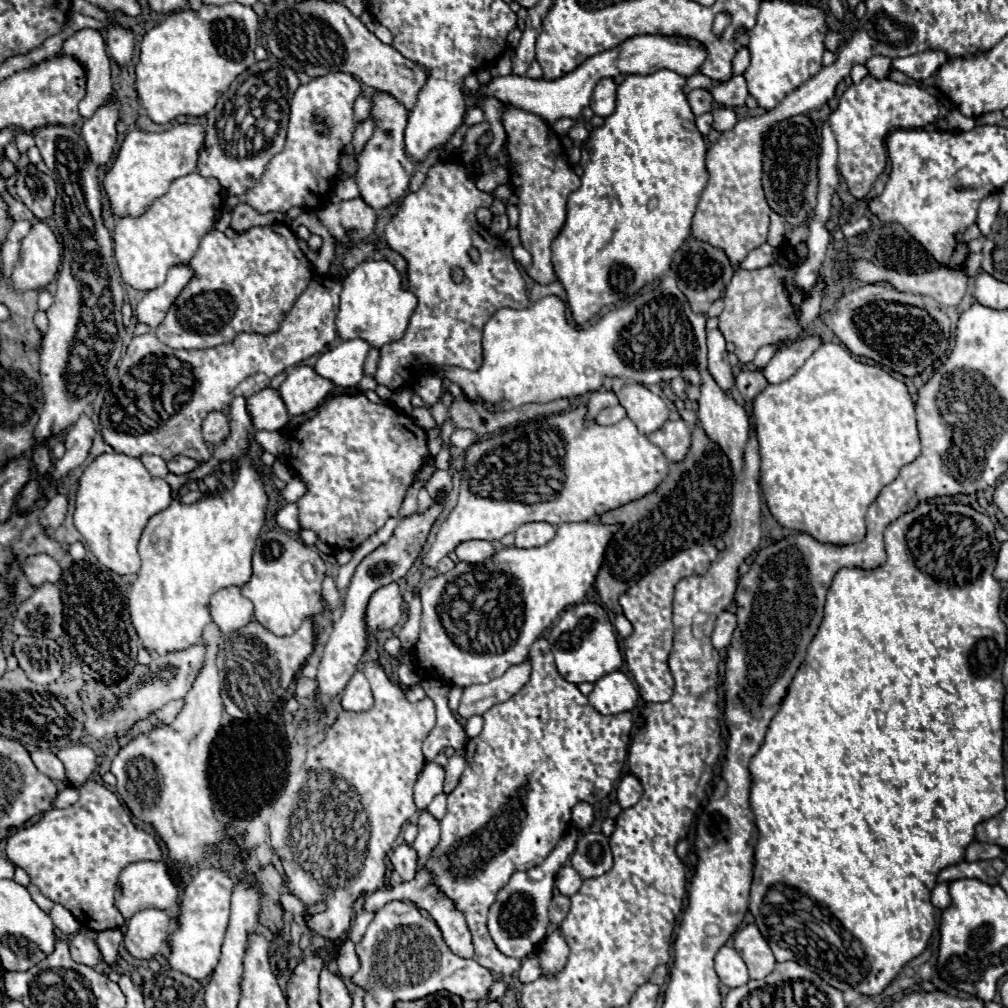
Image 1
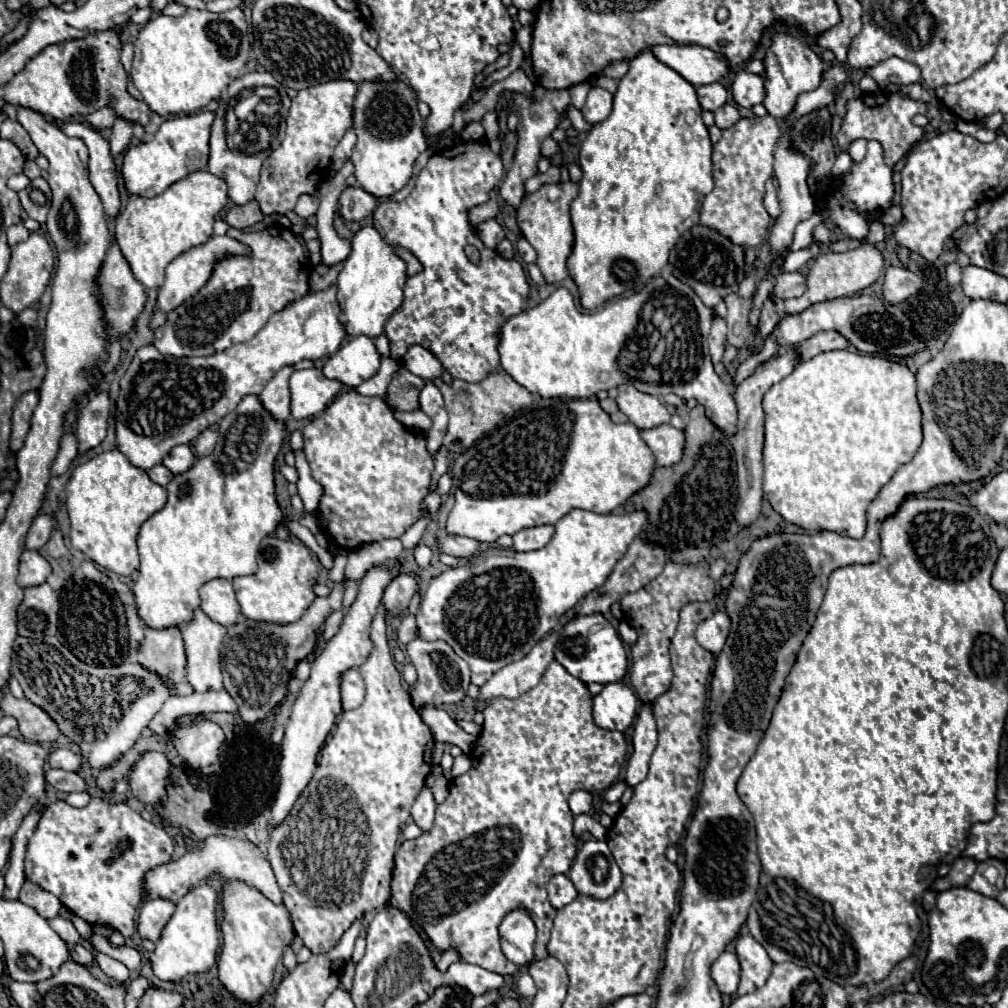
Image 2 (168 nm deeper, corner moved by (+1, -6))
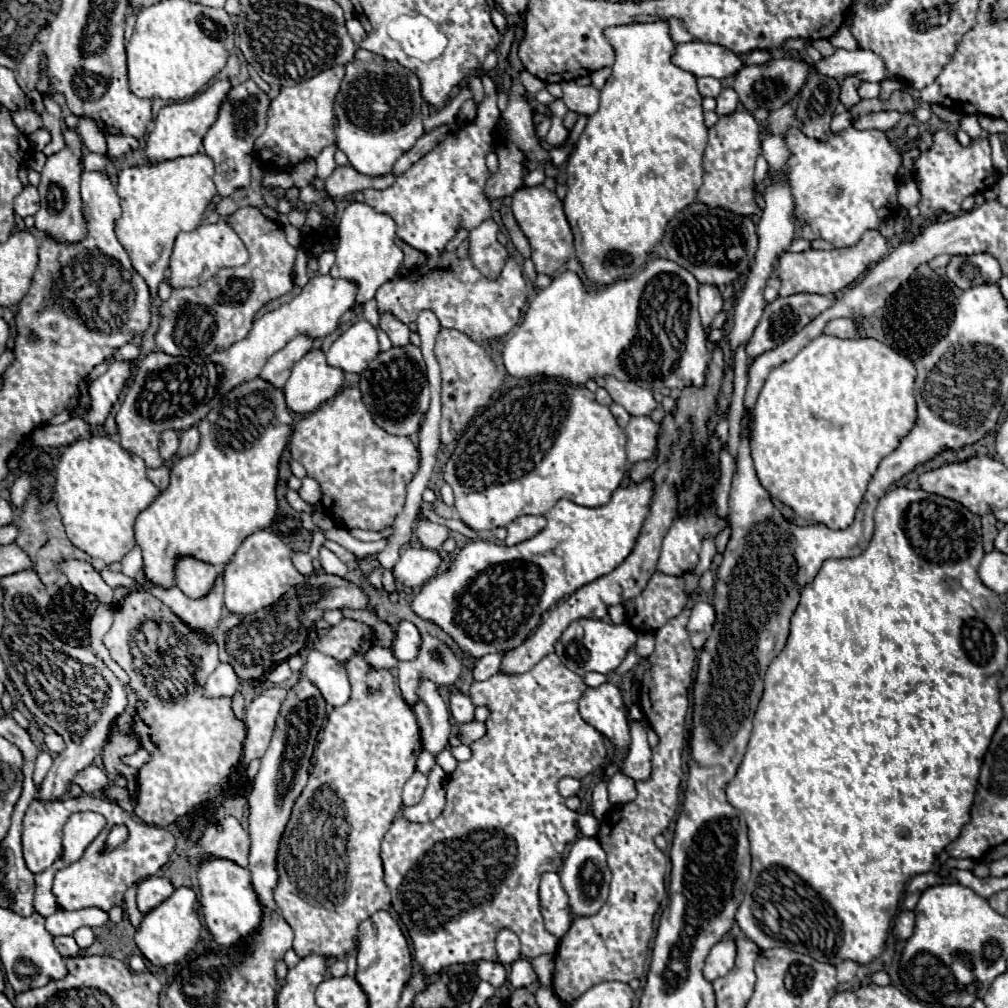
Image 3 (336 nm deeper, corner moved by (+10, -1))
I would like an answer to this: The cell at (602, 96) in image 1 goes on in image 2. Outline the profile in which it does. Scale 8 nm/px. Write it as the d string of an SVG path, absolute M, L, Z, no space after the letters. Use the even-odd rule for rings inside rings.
M593 86L587 94L585 106L581 108L581 114L589 124L597 124L609 116L611 106L613 106L613 96L607 90Z

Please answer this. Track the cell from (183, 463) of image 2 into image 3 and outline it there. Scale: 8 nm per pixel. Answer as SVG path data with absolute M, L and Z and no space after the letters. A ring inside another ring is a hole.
M166 431L162 433L160 439L160 455L164 461L170 461L178 451L178 433L176 431Z

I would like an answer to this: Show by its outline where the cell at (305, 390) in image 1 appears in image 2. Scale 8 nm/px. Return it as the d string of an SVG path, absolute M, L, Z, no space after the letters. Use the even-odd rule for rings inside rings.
M319 368L295 370L291 380L291 416L297 420L311 418L327 408L343 390L339 380L329 380Z

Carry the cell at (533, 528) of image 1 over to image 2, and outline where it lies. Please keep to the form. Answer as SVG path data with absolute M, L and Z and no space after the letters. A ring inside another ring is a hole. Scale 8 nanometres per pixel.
M545 524L545 526L535 526L535 528L525 528L525 530L519 530L515 536L513 536L513 550L515 552L529 552L529 550L539 550L543 548L551 536L553 536L555 528L551 524Z

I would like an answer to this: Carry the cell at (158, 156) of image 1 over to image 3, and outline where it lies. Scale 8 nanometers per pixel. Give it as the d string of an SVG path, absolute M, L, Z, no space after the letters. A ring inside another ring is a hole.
M216 81L204 93L200 93L198 97L194 97L190 101L170 103L170 105L162 107L160 113L156 115L154 125L152 125L148 139L146 139L146 149L144 149L146 161L160 163L160 161L186 157L186 155L196 155L200 151L202 137L206 135L206 131L210 129L210 125L218 117L218 109L220 109L228 89L230 89L230 81Z

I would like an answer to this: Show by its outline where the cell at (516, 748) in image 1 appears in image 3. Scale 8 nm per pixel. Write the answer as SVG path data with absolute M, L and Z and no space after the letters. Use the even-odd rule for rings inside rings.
M554 653L546 655L538 665L534 665L528 673L518 675L518 677L510 677L504 673L496 673L490 679L482 681L482 683L472 683L470 687L470 699L474 705L482 705L490 711L488 719L486 719L486 735L474 743L470 743L472 749L472 757L466 763L458 763L458 767L454 769L454 773L450 773L448 777L448 785L446 785L446 807L440 813L440 817L436 817L434 821L428 823L410 823L402 817L398 817L392 827L388 829L388 833L382 839L382 861L384 861L384 881L392 893L392 907L398 911L402 923L408 929L408 935L414 941L414 959L416 963L428 973L428 983L434 981L434 977L438 977L440 969L448 967L448 965L456 965L456 963L472 963L472 961L498 961L496 957L496 947L494 947L494 939L498 929L502 927L510 927L514 931L518 931L520 935L520 943L522 945L521 955L524 959L534 959L538 955L544 953L554 953L558 947L558 937L550 935L544 927L542 921L542 913L540 913L540 901L538 901L538 883L542 873L546 871L558 871L562 867L562 855L564 855L564 847L568 847L568 843L572 843L572 839L578 837L578 825L576 825L576 813L566 809L566 799L558 797L558 781L562 777L576 777L582 779L588 773L596 771L598 767L604 765L606 761L606 747L604 747L604 737L602 733L598 733L592 725L588 725L586 721L582 721L580 713L578 713L578 703L580 703L580 695L586 691L586 685L582 681L580 675L576 675L574 671L566 669L562 665L562 661L558 661L558 657Z

